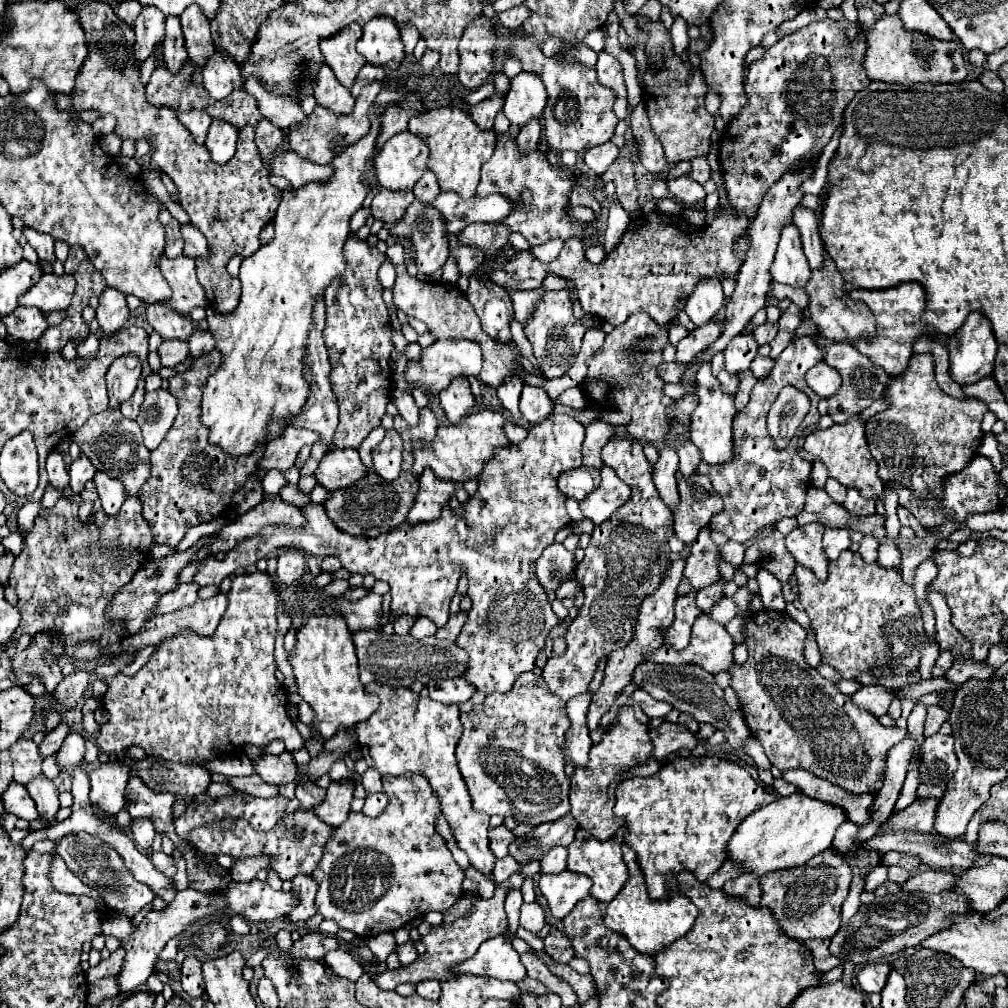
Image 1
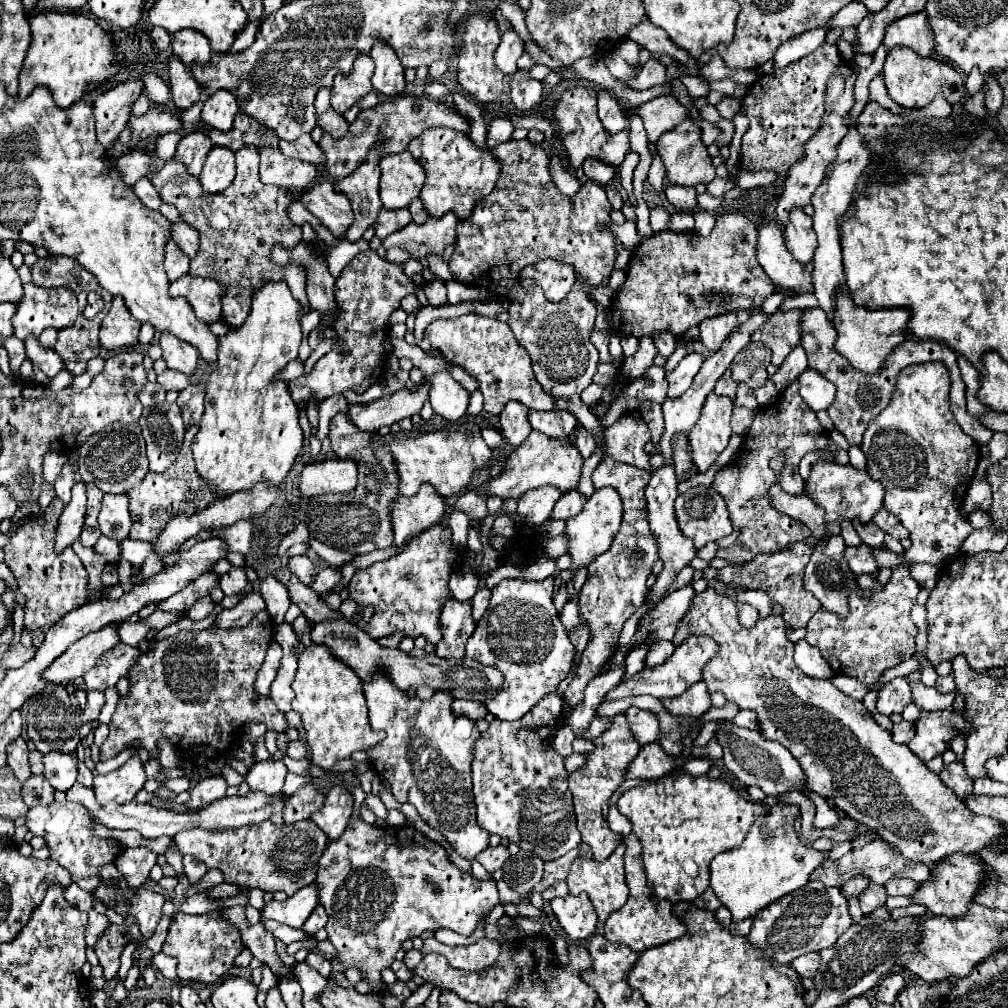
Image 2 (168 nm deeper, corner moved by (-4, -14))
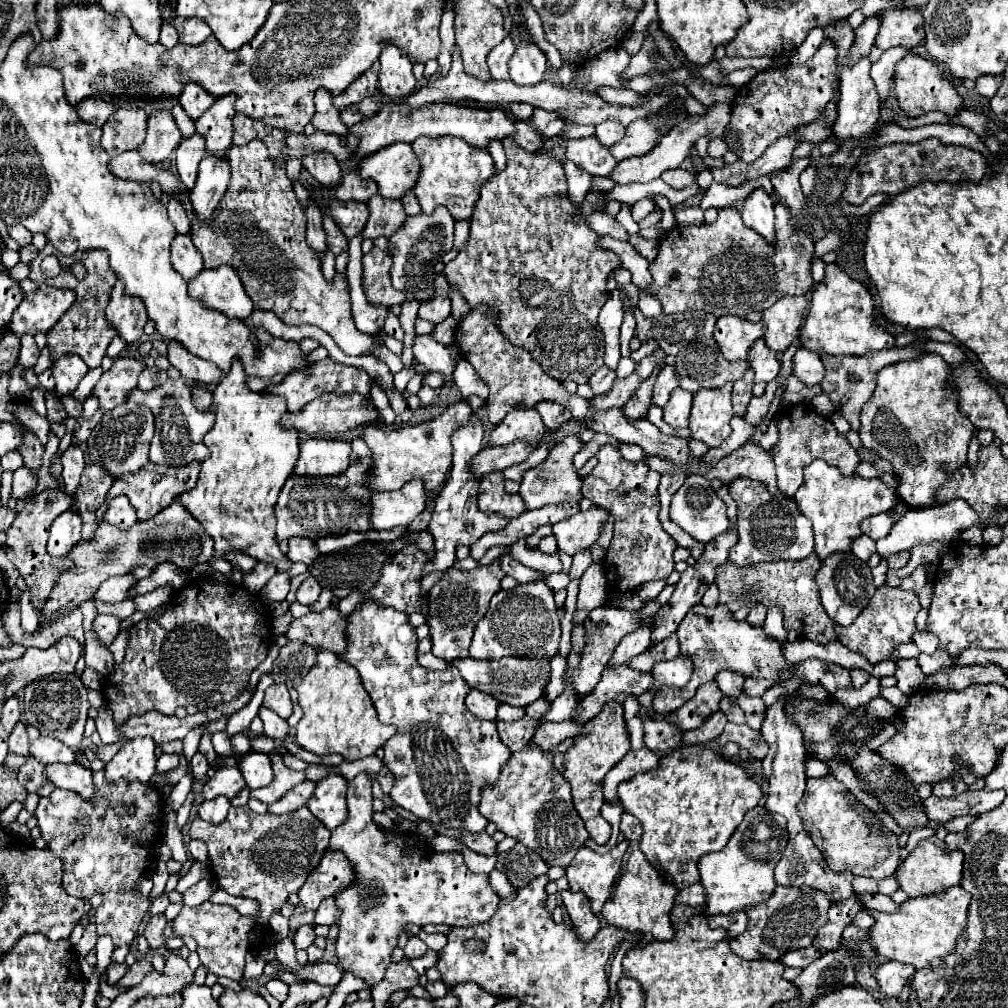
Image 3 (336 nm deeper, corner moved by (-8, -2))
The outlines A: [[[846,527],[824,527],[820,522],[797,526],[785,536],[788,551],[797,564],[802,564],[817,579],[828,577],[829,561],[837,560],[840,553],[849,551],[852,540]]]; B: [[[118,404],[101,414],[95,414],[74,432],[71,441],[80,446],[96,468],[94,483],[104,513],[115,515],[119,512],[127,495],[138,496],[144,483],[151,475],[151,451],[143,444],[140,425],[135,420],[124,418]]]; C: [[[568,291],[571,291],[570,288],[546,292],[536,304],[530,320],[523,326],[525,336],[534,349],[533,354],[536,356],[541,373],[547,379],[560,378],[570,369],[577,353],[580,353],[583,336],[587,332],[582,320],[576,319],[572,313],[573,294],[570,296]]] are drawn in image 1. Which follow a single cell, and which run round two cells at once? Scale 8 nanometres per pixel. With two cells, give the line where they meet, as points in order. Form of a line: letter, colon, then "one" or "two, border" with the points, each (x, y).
A: two, border (826, 527), (822, 536), (822, 549), (829, 560)
B: two, border (97, 471), (103, 470), (117, 479), (123, 485), (127, 494)
C: one

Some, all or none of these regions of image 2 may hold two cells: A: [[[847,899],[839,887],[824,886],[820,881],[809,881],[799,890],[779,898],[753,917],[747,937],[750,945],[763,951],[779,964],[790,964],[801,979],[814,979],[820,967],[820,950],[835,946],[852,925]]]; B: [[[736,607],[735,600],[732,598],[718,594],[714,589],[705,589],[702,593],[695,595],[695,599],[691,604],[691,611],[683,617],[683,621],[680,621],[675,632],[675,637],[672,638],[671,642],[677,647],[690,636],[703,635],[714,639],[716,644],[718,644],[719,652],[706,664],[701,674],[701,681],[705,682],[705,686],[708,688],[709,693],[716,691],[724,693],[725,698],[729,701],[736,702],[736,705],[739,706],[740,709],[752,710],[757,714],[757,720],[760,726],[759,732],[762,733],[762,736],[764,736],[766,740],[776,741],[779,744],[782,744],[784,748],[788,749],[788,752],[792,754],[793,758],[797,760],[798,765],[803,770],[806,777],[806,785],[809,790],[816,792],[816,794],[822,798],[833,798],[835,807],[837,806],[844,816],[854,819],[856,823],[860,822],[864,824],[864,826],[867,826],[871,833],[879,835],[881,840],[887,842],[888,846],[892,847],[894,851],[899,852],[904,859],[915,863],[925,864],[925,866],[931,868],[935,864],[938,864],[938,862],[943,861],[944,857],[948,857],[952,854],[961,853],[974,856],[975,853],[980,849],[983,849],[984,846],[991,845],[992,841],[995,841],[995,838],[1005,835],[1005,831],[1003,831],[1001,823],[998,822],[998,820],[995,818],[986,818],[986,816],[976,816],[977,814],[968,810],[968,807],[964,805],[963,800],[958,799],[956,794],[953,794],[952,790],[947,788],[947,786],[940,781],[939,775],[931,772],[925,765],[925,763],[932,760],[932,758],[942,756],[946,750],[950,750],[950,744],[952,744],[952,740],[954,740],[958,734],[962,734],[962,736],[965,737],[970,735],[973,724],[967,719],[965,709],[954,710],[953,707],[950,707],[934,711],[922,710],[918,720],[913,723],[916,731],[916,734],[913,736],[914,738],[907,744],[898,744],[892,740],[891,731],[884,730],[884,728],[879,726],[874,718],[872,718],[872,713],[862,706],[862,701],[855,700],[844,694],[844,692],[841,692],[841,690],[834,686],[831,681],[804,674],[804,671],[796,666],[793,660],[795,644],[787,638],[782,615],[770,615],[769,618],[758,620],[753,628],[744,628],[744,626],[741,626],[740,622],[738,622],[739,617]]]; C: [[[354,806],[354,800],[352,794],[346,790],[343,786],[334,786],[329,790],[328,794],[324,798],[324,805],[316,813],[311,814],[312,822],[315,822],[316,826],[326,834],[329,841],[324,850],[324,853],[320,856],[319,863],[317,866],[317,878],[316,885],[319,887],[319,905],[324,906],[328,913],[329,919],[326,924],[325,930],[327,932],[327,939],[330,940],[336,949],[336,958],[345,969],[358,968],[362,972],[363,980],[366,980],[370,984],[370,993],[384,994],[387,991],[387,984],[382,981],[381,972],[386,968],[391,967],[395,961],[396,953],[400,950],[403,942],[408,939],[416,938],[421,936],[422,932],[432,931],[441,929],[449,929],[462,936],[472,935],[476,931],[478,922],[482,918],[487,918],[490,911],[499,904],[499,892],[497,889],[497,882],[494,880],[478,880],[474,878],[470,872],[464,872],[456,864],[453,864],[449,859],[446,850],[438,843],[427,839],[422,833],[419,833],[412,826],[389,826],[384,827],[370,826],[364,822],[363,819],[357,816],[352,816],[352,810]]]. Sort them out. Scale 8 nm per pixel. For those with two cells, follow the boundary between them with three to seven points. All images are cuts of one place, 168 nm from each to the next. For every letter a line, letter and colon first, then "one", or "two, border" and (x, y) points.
A: two, border (818, 953), (816, 951), (809, 951), (796, 957), (789, 963)
B: two, border (907, 744), (907, 747), (924, 763)
C: two, border (351, 814), (339, 836), (329, 841)

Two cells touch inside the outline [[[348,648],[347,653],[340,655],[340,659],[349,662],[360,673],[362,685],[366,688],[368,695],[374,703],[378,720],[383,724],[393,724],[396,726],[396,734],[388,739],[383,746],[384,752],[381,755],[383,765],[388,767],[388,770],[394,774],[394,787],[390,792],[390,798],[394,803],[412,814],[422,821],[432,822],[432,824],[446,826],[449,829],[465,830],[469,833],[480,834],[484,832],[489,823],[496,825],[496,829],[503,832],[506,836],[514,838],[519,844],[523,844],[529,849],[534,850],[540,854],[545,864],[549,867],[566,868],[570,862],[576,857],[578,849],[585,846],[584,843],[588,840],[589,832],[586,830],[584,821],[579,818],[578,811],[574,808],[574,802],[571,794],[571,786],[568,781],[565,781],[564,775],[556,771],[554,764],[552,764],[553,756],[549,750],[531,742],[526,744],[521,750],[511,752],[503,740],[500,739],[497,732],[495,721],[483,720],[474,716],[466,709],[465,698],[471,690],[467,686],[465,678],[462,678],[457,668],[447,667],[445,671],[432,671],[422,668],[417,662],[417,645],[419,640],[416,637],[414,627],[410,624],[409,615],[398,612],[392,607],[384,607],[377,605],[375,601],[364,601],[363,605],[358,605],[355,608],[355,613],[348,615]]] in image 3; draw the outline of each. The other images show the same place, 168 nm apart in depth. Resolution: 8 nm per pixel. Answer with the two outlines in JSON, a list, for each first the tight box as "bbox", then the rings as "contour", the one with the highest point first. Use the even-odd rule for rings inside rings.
[{"bbox":[340,601,511,834],"contour":[[[364,601],[363,605],[358,605],[355,608],[355,613],[348,615],[348,648],[347,653],[340,655],[340,659],[349,662],[360,673],[360,679],[362,685],[366,688],[368,695],[374,703],[374,709],[376,710],[378,720],[383,724],[393,724],[396,726],[396,734],[392,738],[388,739],[383,746],[384,752],[381,755],[381,761],[383,765],[388,767],[388,770],[394,774],[394,787],[390,792],[390,798],[394,803],[412,814],[422,821],[432,822],[432,824],[446,826],[449,829],[465,830],[469,833],[480,834],[484,832],[489,825],[488,819],[484,818],[479,812],[479,802],[481,800],[481,791],[484,785],[487,783],[493,783],[498,779],[500,769],[504,763],[508,761],[511,750],[504,745],[503,740],[500,739],[497,732],[497,726],[495,721],[483,720],[474,716],[469,710],[466,709],[465,698],[471,690],[470,686],[467,686],[465,678],[462,678],[457,668],[447,667],[445,671],[432,671],[422,668],[417,662],[417,645],[419,640],[416,637],[414,627],[410,624],[409,615],[398,612],[398,610],[392,607],[384,607],[377,605],[375,601]]]},{"bbox":[479,741,589,868],"contour":[[[531,741],[521,750],[511,752],[498,779],[482,787],[479,812],[497,830],[540,854],[549,867],[566,868],[578,849],[585,846],[589,832],[574,808],[570,783],[556,771],[550,753]]]}]

